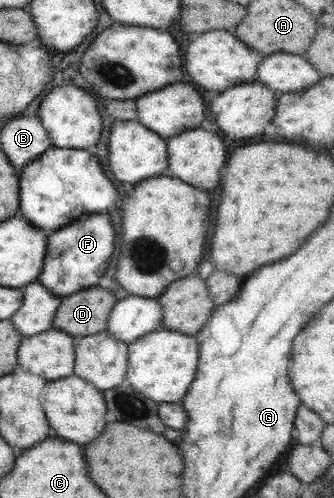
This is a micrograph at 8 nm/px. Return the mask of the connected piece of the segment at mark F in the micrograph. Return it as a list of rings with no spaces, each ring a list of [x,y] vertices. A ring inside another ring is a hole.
[[[88,214],[78,216],[73,222],[47,233],[47,250],[37,277],[41,287],[47,288],[57,298],[71,295],[81,288],[98,286],[97,278],[103,274],[110,262],[115,242],[115,232],[105,214]]]

